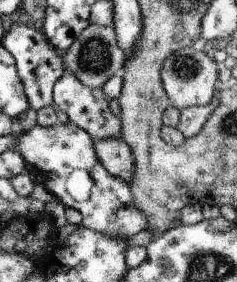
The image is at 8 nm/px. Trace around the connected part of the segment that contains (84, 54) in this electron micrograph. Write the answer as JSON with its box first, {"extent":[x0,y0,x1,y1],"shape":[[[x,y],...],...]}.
{"extent":[61,22,126,88],"shape":[[[90,22],[69,49],[62,52],[61,57],[64,68],[75,74],[75,78],[79,78],[79,82],[83,82],[89,88],[102,88],[110,78],[121,73],[126,62],[126,52],[122,50],[115,36],[115,24],[99,26],[93,22]]]}

